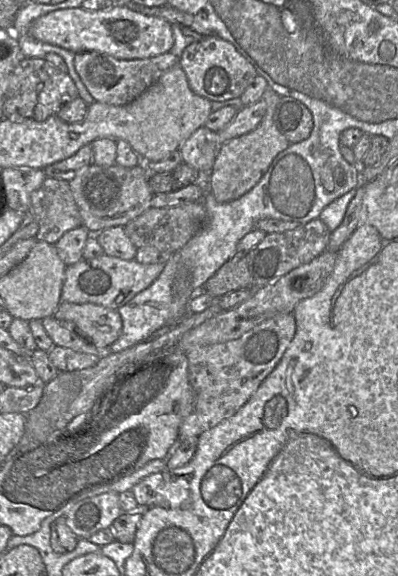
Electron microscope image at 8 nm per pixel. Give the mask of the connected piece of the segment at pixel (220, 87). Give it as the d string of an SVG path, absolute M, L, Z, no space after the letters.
M211 35L189 44L179 57L189 88L198 96L210 101L226 101L242 95L249 83L256 77L253 65L229 41Z

